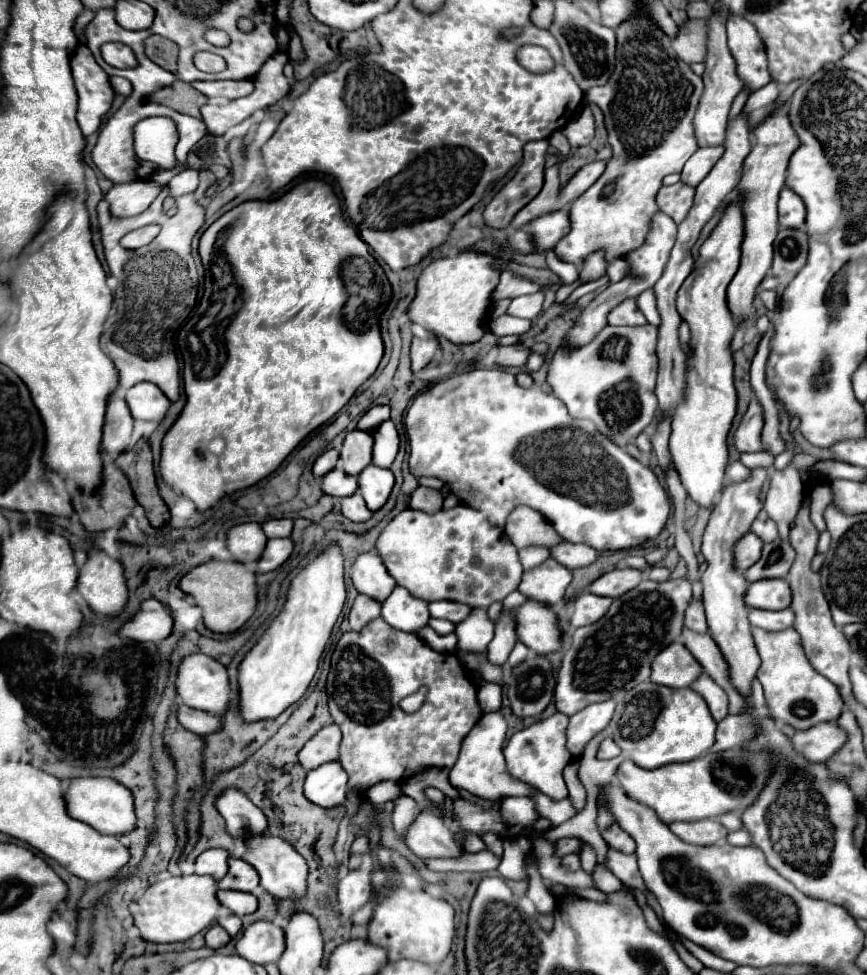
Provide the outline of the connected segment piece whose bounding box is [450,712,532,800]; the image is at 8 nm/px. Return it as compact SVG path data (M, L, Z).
M500 712L484 714L462 742L460 758L450 770L450 784L458 790L466 790L486 800L498 800L502 796L528 796L532 792L530 786L514 782L514 778L506 774L506 762L502 758L504 736L506 736L506 720L502 718L502 714Z

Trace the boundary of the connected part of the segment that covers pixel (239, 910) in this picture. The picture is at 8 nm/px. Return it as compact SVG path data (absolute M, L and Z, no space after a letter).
M218 890L218 900L236 916L246 916L256 912L258 900L254 894L238 892L238 890Z

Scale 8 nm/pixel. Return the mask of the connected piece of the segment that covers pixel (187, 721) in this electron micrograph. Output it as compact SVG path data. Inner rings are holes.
M180 706L178 708L178 722L186 730L190 730L198 736L214 734L214 730L218 730L218 726L222 726L222 722L216 716L212 716L208 712L202 712L202 710L194 710L190 706Z

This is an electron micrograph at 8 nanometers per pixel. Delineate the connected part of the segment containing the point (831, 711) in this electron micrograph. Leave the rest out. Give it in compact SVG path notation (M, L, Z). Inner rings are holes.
M754 628L752 636L762 660L762 666L758 670L758 680L764 686L768 718L782 720L794 726L796 730L806 730L818 722L838 720L844 708L844 700L838 688L810 666L802 650L800 634L796 630L790 628L782 632L766 632L766 630Z

